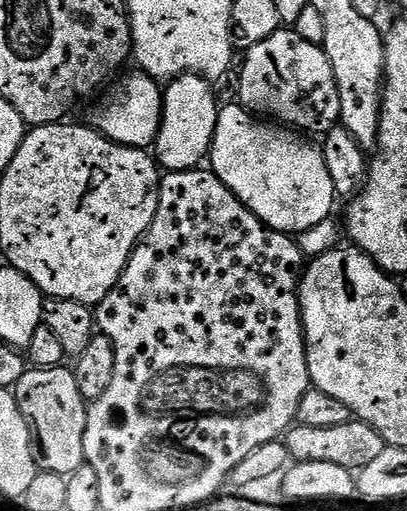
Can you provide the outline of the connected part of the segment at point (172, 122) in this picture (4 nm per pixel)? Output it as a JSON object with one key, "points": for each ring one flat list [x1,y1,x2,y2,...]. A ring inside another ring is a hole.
{"points":[[189,74,176,77,163,89,164,109,160,115,160,129,154,145,154,156,161,169,181,172,199,168,205,163,212,151,218,111,212,88,213,85,204,77]]}

